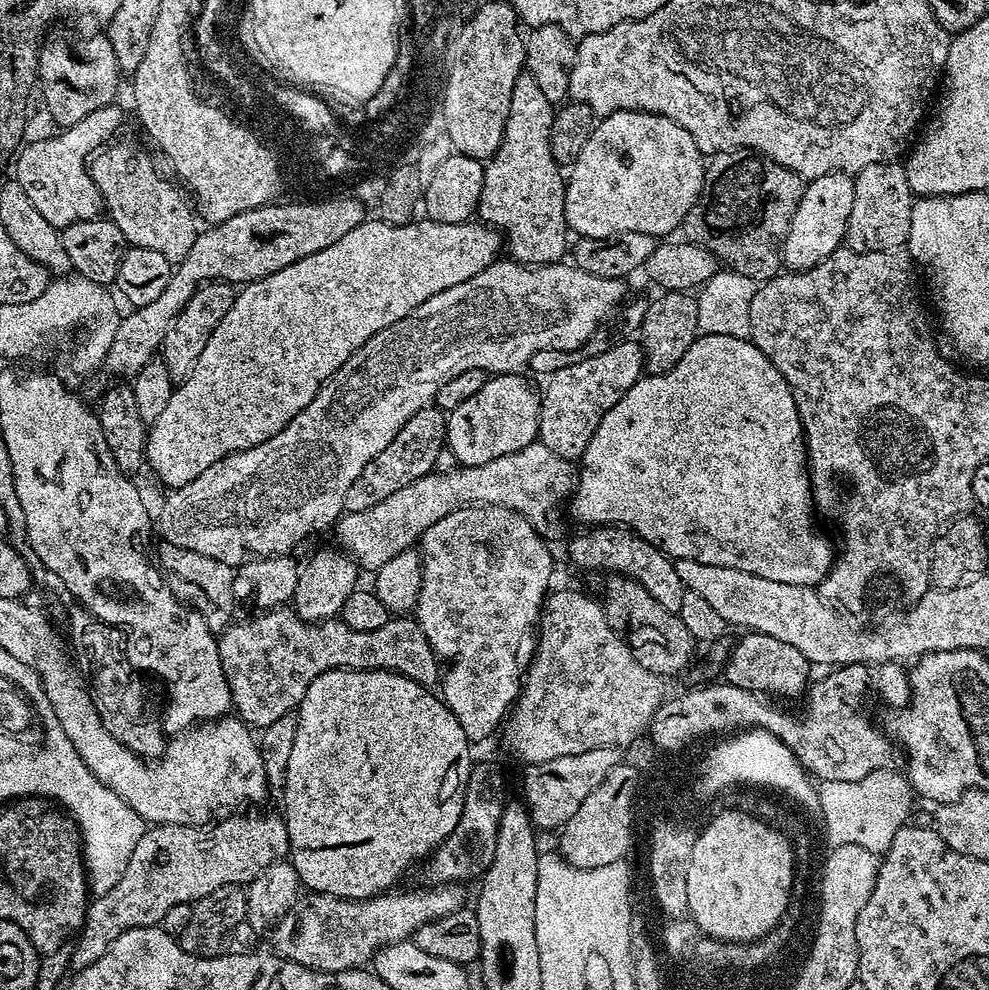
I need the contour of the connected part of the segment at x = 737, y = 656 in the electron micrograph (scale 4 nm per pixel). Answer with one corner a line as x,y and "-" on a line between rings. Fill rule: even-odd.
761,632
745,633
736,644
731,648
727,657
726,664
726,676
725,681
734,686
739,686
746,690
754,690
755,692
766,693
778,698
784,698
780,696
786,696
788,698
801,697
808,688
810,679
810,671
812,671
812,665
804,654
799,653
794,646
787,644
786,642
779,641
778,638
773,638
770,635
762,634

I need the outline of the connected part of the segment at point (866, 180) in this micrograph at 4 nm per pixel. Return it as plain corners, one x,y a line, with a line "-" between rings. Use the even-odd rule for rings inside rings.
903,163
866,166
855,173
854,179
854,206
850,210
846,247
855,252
894,252
903,249
908,243
914,203

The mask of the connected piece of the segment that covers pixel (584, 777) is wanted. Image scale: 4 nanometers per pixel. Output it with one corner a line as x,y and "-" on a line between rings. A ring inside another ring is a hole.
613,746
586,750
586,754
566,754
562,758
550,758
550,762
527,765
523,769
525,772
522,800
532,815
533,825
540,830
563,828
566,822
570,822
570,818
574,818
578,806
586,802
587,796
598,790
598,786
602,786
606,774
610,774
610,770
614,770
622,763
620,752
619,747

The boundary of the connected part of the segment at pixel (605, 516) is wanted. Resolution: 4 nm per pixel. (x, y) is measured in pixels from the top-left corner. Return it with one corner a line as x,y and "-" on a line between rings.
726,334
697,335
695,342
690,346
690,350
686,350
686,354
682,354
682,358
678,358
678,362
673,368
657,376
641,375
640,380
634,382
634,386
630,386
630,390
626,390
626,394
622,394
622,398
609,410
606,418
602,418
602,422
598,422
598,430
594,430
594,438
590,438
590,446
586,446
586,450
580,456
576,487
567,501
566,512
567,515
569,512
578,523
584,524
580,526
623,526
631,528
646,542
650,542
650,546
654,546
667,556
672,557
673,561
693,560
694,562
706,562
706,566
726,566
730,570
746,570
746,574
758,574
758,578
770,578
770,582
786,582
790,586
798,586
799,588
823,585
824,579
828,577
828,572
834,563
833,545
831,548
827,538
819,536
815,526
812,525
814,505
812,502
812,483
808,477
808,447
804,445
804,427
798,418
798,406
794,406
794,394
790,394
790,386
786,382
786,378
782,378
782,374
778,374
778,370
770,362
770,358
766,358
766,354
762,354
762,350
758,350
758,346
753,344
751,339
743,340

